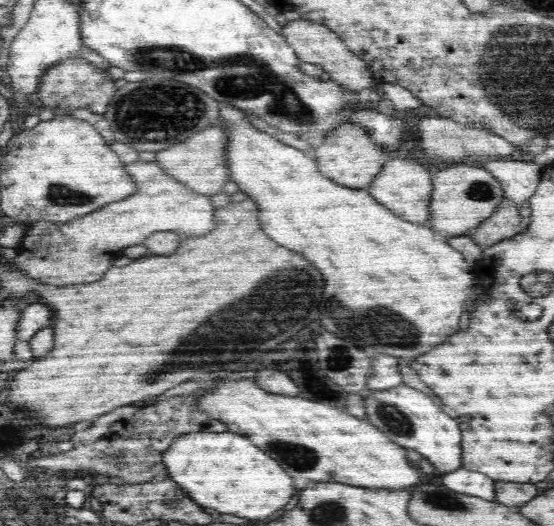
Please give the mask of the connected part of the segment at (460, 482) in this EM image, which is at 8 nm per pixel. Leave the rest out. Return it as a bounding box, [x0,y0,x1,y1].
[442,467,496,501]

